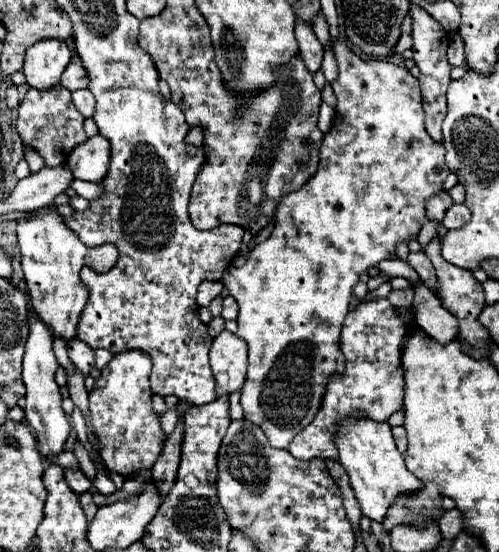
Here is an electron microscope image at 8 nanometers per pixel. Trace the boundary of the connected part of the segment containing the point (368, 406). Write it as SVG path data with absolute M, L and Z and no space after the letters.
M379 299L363 301L349 311L341 331L341 353L345 355L345 371L331 375L321 407L301 435L295 435L289 443L289 453L297 459L337 459L337 447L333 443L335 423L349 413L367 413L375 421L387 421L391 413L403 409L403 369L401 369L401 347L403 335L409 325L401 323L391 303Z

